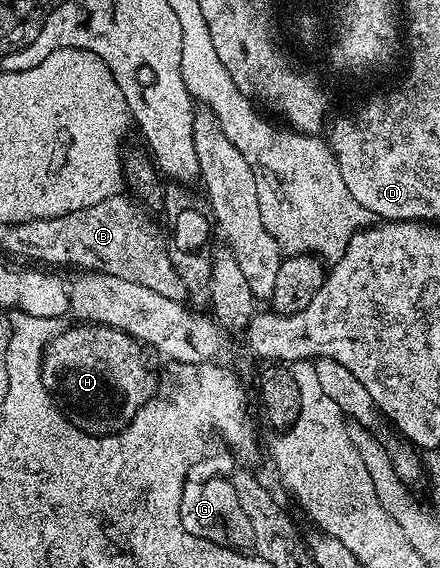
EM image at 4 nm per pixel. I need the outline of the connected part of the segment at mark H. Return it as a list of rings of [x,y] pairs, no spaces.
[[[81,322],[80,327],[68,327],[51,336],[44,344],[44,353],[40,361],[40,375],[44,378],[44,386],[49,392],[58,394],[58,406],[69,419],[75,423],[79,431],[88,435],[111,435],[125,427],[157,394],[156,375],[144,364],[145,352],[141,344],[124,331],[113,327],[105,327],[103,323]]]

